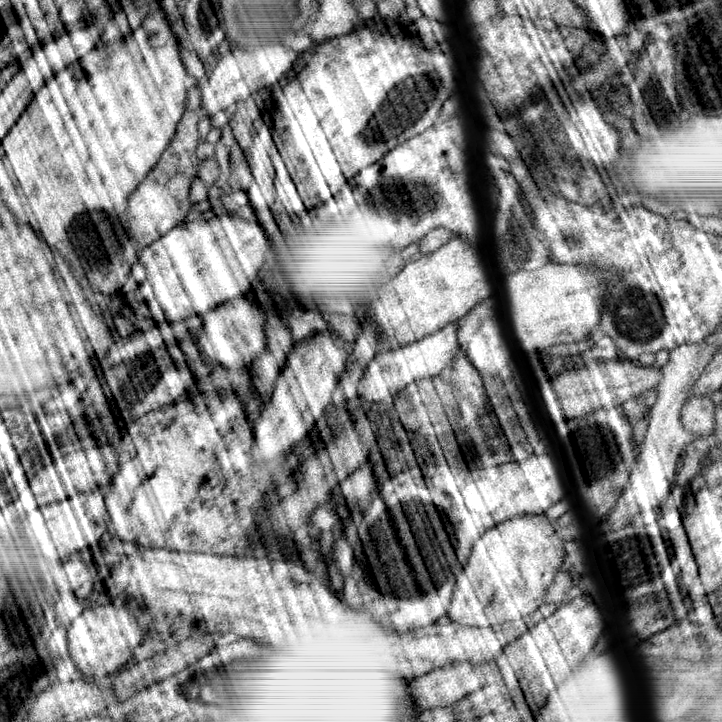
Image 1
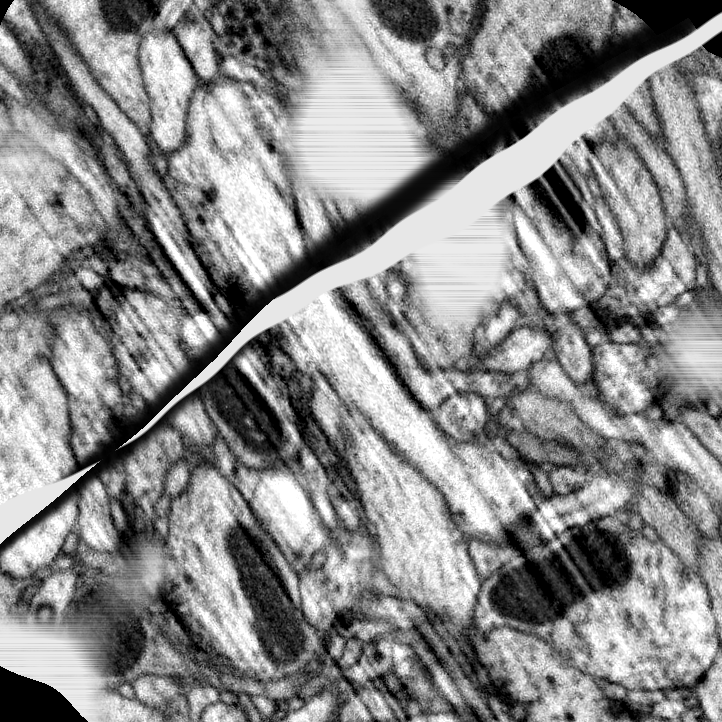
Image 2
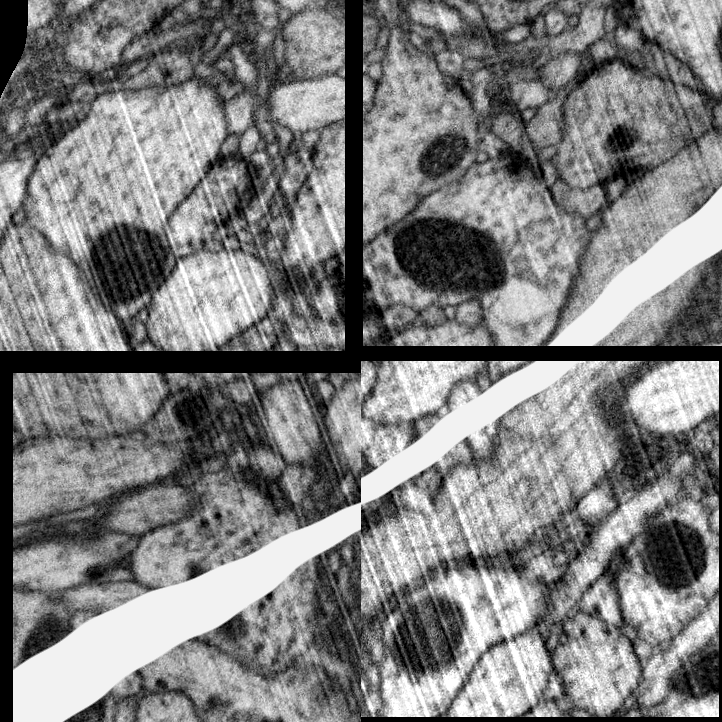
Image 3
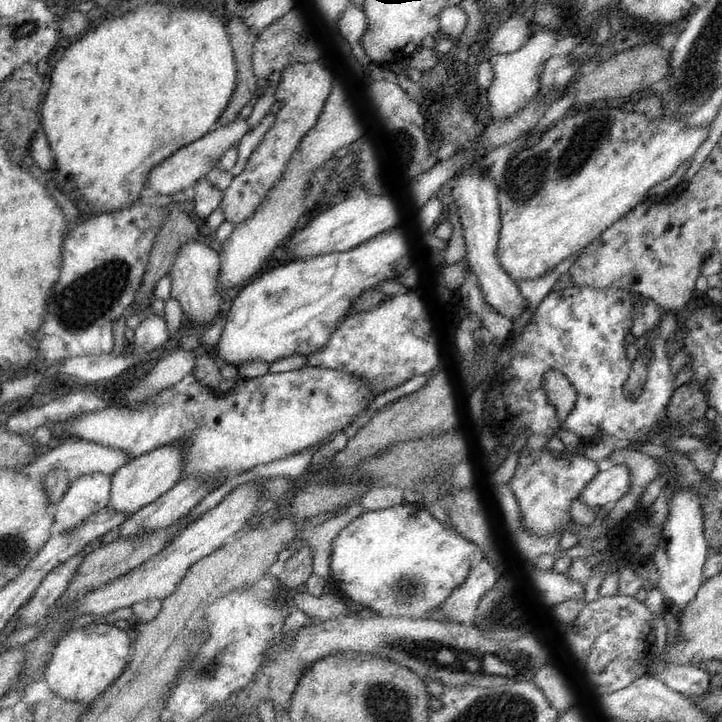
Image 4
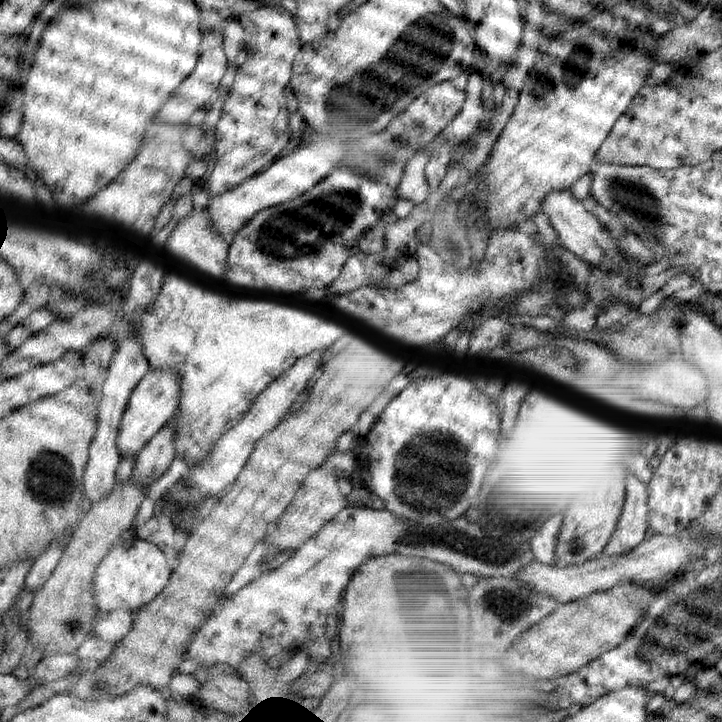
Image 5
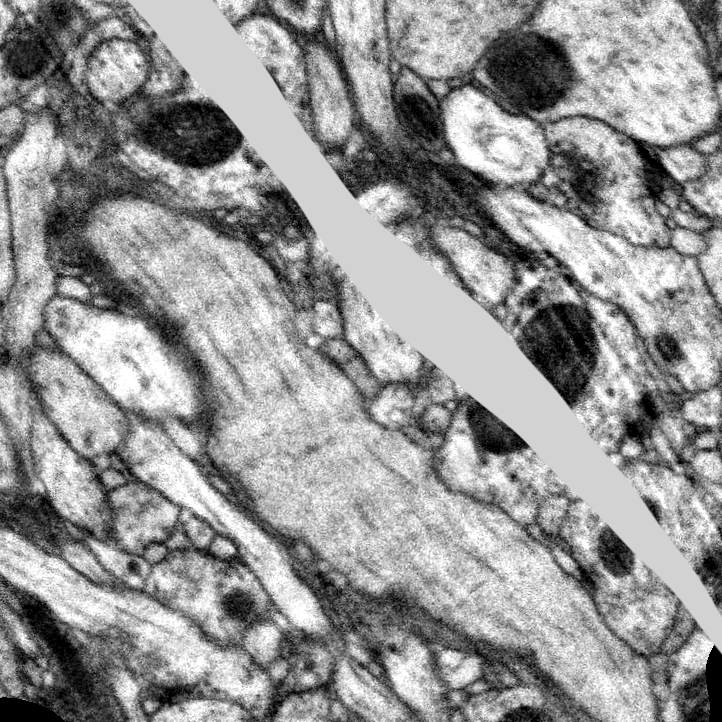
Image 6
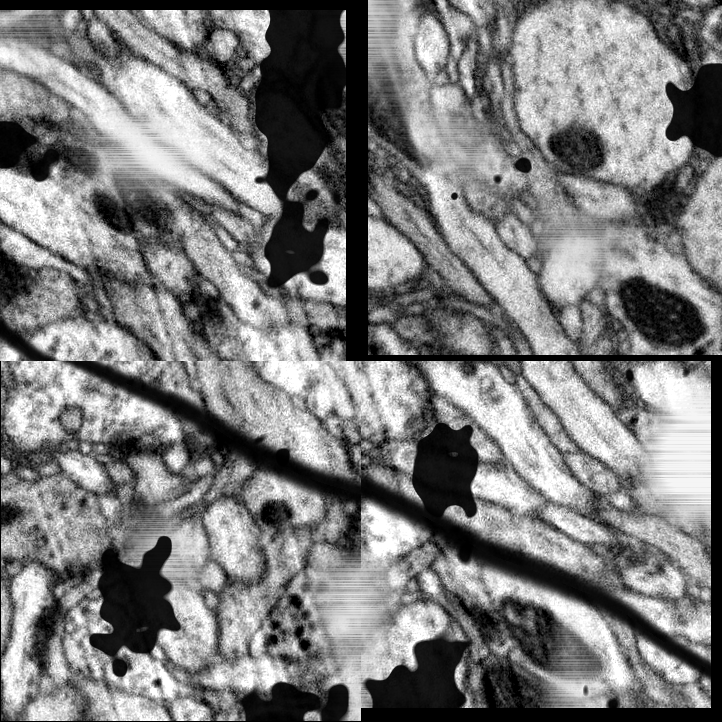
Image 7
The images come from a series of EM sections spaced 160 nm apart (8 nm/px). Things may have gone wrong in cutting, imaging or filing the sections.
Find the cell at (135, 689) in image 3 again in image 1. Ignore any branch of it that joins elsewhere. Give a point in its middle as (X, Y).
(78, 576)

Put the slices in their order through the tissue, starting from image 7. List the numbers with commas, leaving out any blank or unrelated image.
7, 4, 5, 2, 1, 3, 6

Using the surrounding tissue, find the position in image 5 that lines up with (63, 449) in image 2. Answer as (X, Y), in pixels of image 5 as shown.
(160, 110)

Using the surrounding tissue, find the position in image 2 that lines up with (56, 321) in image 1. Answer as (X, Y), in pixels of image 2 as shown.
(52, 227)

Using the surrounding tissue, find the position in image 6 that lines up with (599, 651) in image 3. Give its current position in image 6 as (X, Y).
(142, 529)

